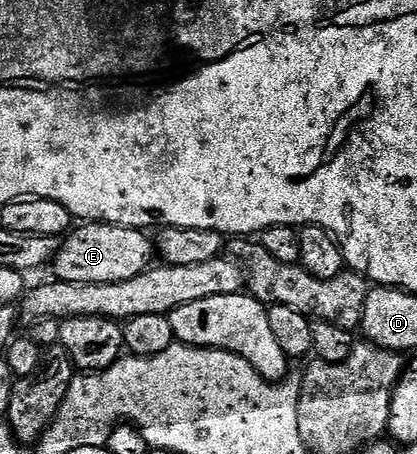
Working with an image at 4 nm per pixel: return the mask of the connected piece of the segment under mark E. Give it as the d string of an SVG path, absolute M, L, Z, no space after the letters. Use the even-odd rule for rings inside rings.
M91 222L74 229L60 243L53 261L54 279L78 284L112 284L129 282L152 267L151 255L157 252L146 231L142 228L126 228L120 224Z

